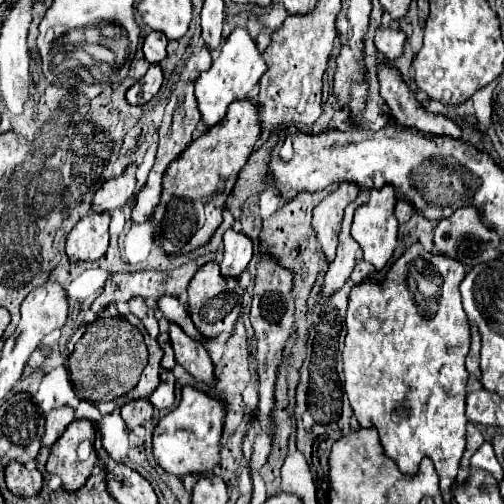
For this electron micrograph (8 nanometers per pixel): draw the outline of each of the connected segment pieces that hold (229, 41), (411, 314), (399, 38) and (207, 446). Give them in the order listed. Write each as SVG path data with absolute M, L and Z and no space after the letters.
M236 27L224 41L220 57L212 61L212 67L208 71L204 71L204 75L200 75L196 79L196 99L198 99L198 109L202 113L202 119L208 127L216 125L218 121L224 119L228 105L236 99L246 99L250 89L254 89L254 85L260 81L260 77L266 71L266 63L254 43L254 39L250 37L246 27Z
M414 243L412 247L408 247L398 259L396 263L390 267L390 271L386 273L386 277L376 283L374 279L368 279L368 283L360 283L350 291L350 299L348 299L348 313L346 313L346 339L344 339L344 351L342 351L342 359L344 359L344 379L348 381L348 399L350 405L354 409L354 415L358 419L358 423L362 427L376 427L384 453L394 459L394 463L398 465L398 469L402 473L414 475L418 471L420 459L424 455L428 455L434 461L436 473L440 475L440 489L444 495L444 501L450 503L450 485L456 479L458 473L458 463L460 457L464 453L464 435L466 435L466 417L464 417L464 405L466 405L466 383L468 383L468 371L464 367L464 359L468 355L470 349L470 321L462 309L462 301L460 301L460 291L458 285L466 275L466 267L458 263L458 259L452 259L448 255L440 255L440 253L430 253L426 251L420 243Z
M388 25L388 27L378 27L376 37L374 37L378 53L388 61L396 61L404 53L404 43L406 35L398 25Z
M184 387L182 401L174 411L160 419L154 429L154 459L156 463L176 477L184 477L190 473L208 473L220 461L220 435L222 435L222 417L224 409L222 403L206 393Z

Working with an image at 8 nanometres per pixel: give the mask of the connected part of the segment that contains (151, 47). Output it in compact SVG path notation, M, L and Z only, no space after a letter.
M152 31L146 39L144 39L144 45L142 45L142 51L144 51L144 57L148 63L160 63L162 59L166 59L166 35L160 33L160 31Z

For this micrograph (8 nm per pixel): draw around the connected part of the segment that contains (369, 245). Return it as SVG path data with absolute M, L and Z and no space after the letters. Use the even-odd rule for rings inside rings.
M386 185L382 189L372 189L368 203L360 205L354 213L354 223L352 223L352 237L360 243L364 251L364 259L370 261L376 269L382 269L394 249L396 249L396 235L398 235L398 221L394 217L394 205L396 205L396 193L392 185Z

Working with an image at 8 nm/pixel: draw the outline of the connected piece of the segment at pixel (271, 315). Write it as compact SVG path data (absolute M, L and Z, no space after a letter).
M262 257L262 261L258 263L256 269L256 277L254 277L254 299L252 299L252 309L250 309L250 321L252 327L256 331L258 337L258 377L260 377L260 405L258 405L258 421L262 425L262 433L256 437L254 445L252 445L252 457L250 457L250 471L260 469L270 453L270 411L274 405L274 397L272 397L272 389L274 389L274 381L276 381L276 369L280 365L282 359L282 349L284 343L288 339L288 335L292 333L294 327L294 301L292 301L292 273L276 267L276 263L270 257Z

